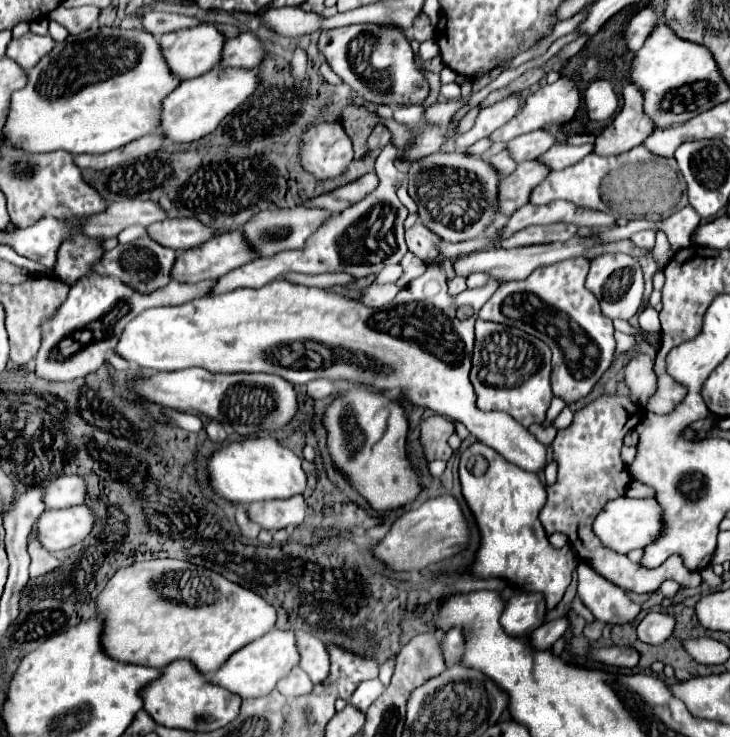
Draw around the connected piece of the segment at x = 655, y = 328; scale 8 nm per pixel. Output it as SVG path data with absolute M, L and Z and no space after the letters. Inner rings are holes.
M647 307L643 313L639 313L639 325L641 329L649 331L649 333L659 333L661 331L661 323L659 323L659 313L653 307Z

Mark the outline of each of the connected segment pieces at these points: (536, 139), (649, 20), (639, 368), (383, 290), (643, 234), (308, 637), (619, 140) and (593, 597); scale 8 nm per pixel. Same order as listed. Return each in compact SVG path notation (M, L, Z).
M537 129L525 135L519 135L507 143L507 149L511 151L513 159L517 163L541 157L545 151L549 151L553 145L557 145L557 137L545 129Z
M645 7L637 15L633 15L629 25L627 25L627 33L625 33L627 47L631 51L639 51L643 47L643 43L649 39L649 35L653 33L653 29L657 27L659 21L667 23L665 21L665 9L657 11L657 9Z
M637 353L625 367L625 381L631 389L629 397L645 405L651 393L655 393L655 373L651 357L645 353Z
M369 285L365 289L365 297L361 299L361 303L367 303L367 307L381 309L381 307L389 305L399 291L401 291L401 287L397 287L397 285Z
M651 229L639 231L639 233L631 235L631 241L633 241L637 247L643 247L643 249L651 251L651 249L655 247L655 231L651 231Z
M295 631L299 653L301 653L301 669L311 677L313 683L323 683L329 677L329 653L325 643L321 643L315 635L305 631Z
M627 85L623 89L623 109L613 119L613 123L595 139L597 155L621 155L637 145L641 145L647 135L655 131L655 123L647 117L643 103L643 91L637 85Z
M585 561L579 563L577 573L579 573L577 595L593 611L595 619L617 625L631 621L641 611L639 605L635 605L619 585L607 581Z

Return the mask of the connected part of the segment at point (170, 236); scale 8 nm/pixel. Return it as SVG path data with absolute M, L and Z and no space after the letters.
M175 217L175 219L161 221L161 223L153 223L151 227L147 227L147 231L151 239L163 243L165 247L181 249L181 251L203 245L203 241L207 243L215 235L223 233L223 231L217 231L213 227L199 223L197 219L185 219L185 217Z

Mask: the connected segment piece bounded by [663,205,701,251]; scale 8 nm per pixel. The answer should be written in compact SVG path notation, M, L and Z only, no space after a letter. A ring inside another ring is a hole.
M691 205L683 207L679 213L673 213L665 223L663 223L663 231L669 237L671 249L679 251L683 247L689 247L689 233L701 223L701 217L695 213L695 209Z

